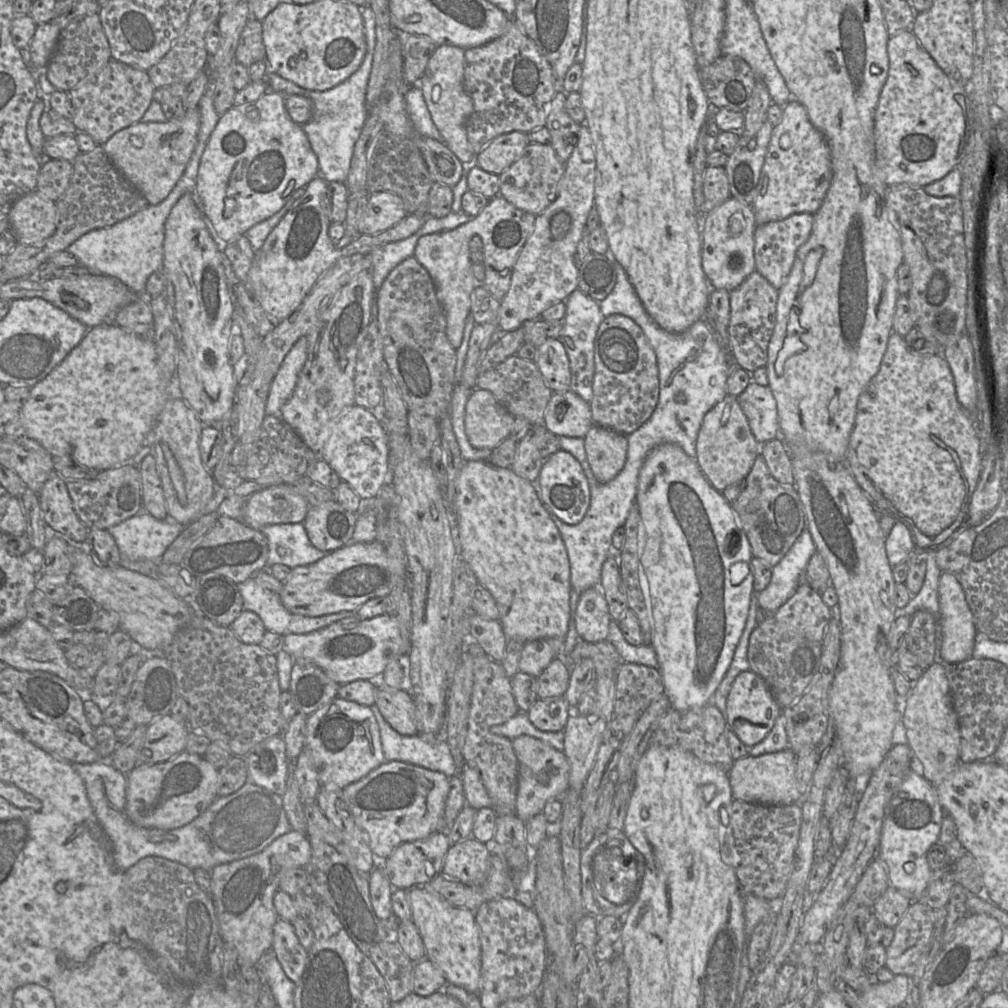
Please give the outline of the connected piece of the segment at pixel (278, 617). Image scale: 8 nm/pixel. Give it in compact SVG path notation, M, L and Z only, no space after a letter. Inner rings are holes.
M253 577L237 584L237 588L243 599L243 609L256 613L267 631L282 636L307 634L356 615L356 611L342 611L319 617L293 614L283 606L279 594L264 589Z

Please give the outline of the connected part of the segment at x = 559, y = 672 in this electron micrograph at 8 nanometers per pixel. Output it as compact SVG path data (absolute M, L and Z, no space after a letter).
M555 657L537 677L538 698L563 696L568 687L569 677L570 670L563 657Z

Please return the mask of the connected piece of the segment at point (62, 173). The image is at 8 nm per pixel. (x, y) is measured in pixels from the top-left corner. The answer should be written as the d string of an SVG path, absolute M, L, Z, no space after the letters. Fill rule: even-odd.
M65 159L45 160L41 164L36 191L57 201L66 191L73 174L73 164Z

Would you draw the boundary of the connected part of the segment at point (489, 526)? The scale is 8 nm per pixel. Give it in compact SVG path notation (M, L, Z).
M488 461L464 462L456 487L457 526L462 547L462 557L469 564L478 583L493 596L500 612L499 622L508 639L523 643L538 639L565 639L570 620L570 566L567 551L561 535L544 509L531 483L516 475L511 468L497 467Z

